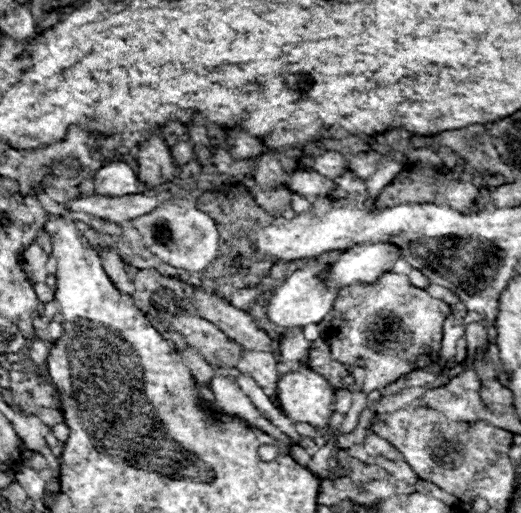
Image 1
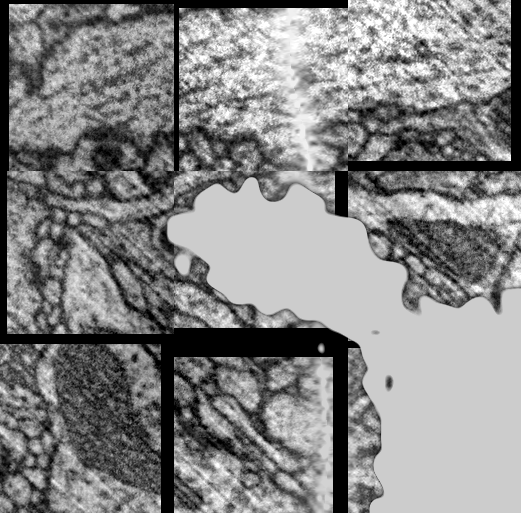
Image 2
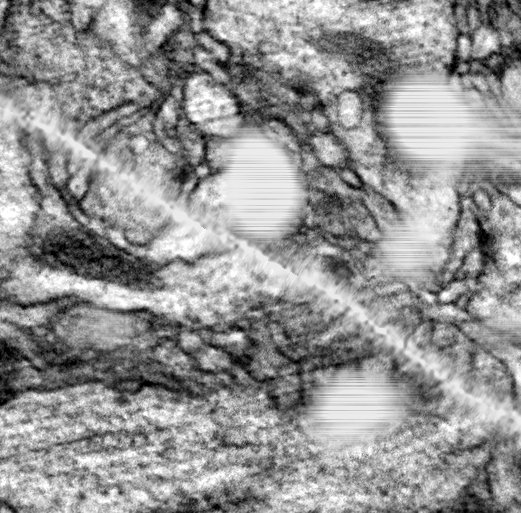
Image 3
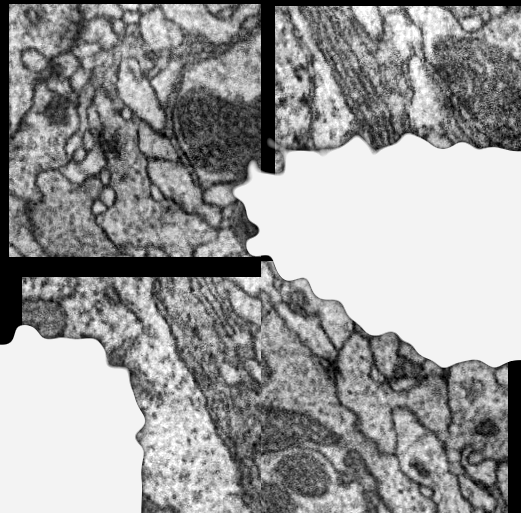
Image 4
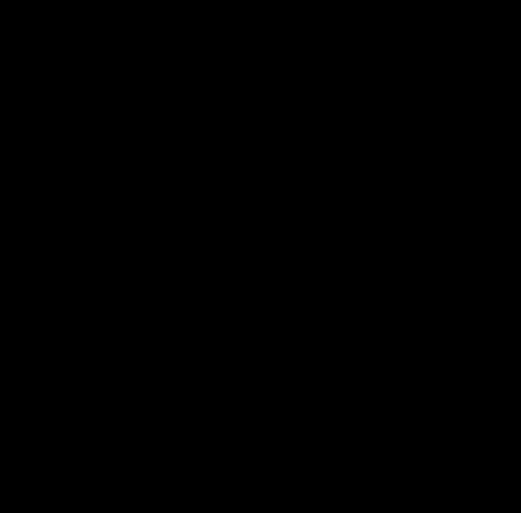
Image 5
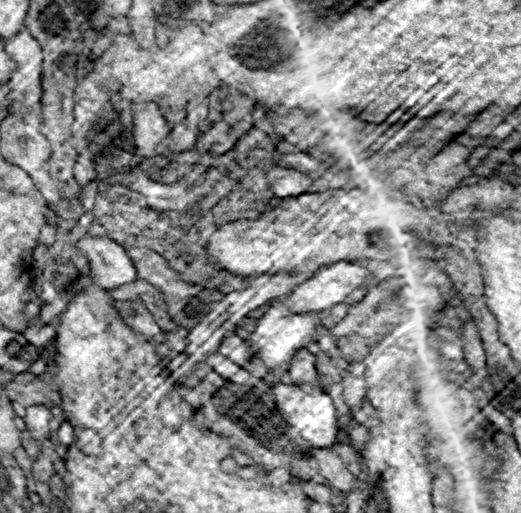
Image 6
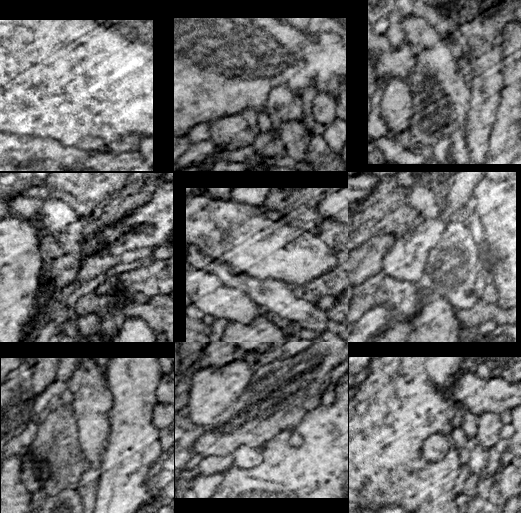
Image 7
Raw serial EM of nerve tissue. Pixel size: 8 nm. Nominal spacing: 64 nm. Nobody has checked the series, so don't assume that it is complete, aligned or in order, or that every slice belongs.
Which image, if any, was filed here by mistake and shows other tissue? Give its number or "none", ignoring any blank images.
4

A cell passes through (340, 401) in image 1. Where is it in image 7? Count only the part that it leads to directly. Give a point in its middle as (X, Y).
(168, 393)

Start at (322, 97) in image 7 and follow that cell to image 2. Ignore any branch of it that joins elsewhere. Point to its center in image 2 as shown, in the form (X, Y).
(199, 145)

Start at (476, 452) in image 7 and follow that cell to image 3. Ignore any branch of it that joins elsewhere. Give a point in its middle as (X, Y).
(485, 40)

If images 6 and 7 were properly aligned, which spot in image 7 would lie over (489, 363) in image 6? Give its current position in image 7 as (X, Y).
(29, 388)

